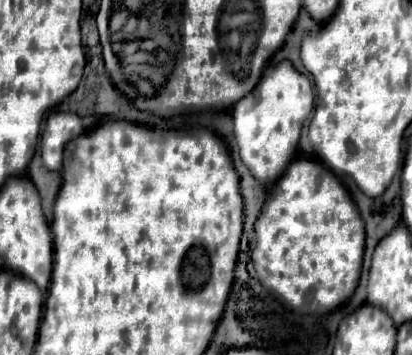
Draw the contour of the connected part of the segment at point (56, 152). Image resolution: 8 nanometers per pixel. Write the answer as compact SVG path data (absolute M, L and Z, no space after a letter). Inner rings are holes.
M75 112L51 114L41 140L41 156L45 168L51 172L59 172L63 168L65 144L83 132L85 128Z

